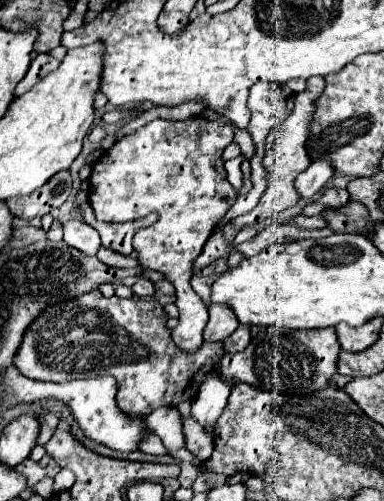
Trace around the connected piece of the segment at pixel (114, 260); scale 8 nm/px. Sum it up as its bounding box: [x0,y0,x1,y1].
[97,247,139,267]

